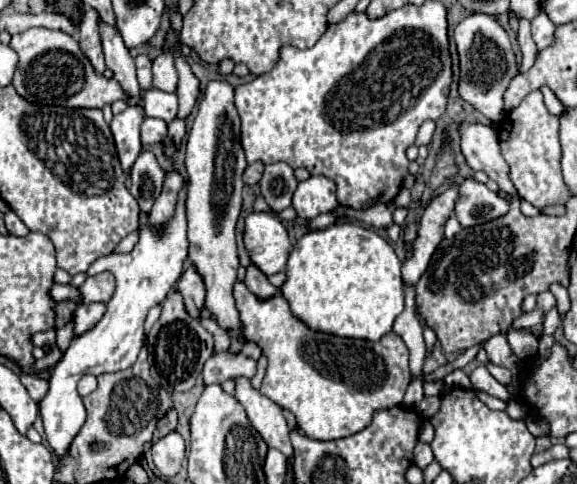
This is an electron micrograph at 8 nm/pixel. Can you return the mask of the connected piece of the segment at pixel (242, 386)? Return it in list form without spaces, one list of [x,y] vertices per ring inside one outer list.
[[[233,377],[235,381],[235,399],[245,407],[249,423],[255,427],[255,431],[263,437],[263,441],[279,449],[283,455],[291,457],[293,447],[289,441],[289,427],[283,417],[283,409],[263,397],[257,389],[249,387],[251,381],[247,377]]]

